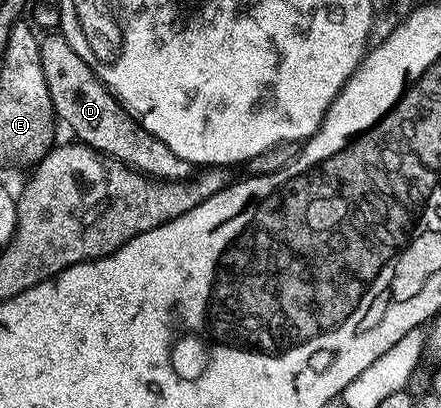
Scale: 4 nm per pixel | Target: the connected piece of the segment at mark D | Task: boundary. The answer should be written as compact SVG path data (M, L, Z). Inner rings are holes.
M50 31L40 40L40 63L44 67L44 79L48 83L50 98L54 104L57 120L62 121L75 133L77 140L91 145L102 153L109 153L118 161L133 166L154 177L181 179L191 176L190 162L180 159L160 139L153 137L131 113L119 102L117 97L99 81L90 68L86 57L76 55L68 39L60 31Z

